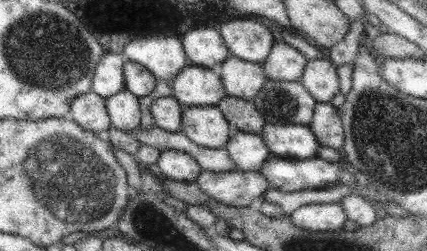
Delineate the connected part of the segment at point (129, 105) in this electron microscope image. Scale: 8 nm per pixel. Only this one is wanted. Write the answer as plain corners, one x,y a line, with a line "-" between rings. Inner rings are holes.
127,89
104,99
110,126
121,131
134,132
139,127
139,98

